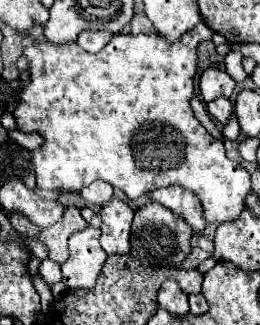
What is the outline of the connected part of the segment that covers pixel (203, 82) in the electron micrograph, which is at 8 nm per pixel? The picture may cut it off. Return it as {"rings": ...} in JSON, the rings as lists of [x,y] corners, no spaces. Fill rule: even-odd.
{"rings":[[[208,67],[208,69],[202,71],[198,85],[200,85],[202,99],[208,103],[208,101],[212,101],[216,97],[232,97],[236,83],[226,71]]]}

